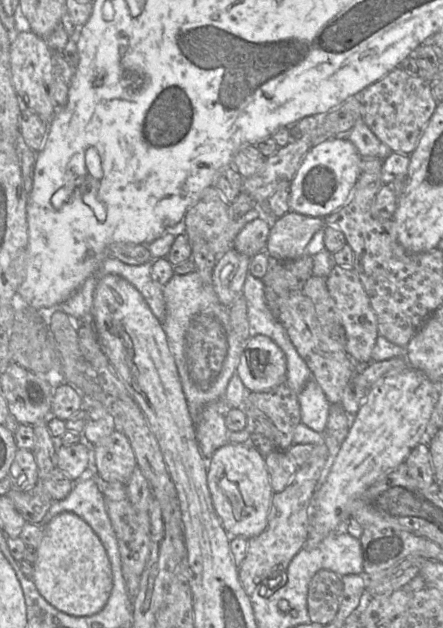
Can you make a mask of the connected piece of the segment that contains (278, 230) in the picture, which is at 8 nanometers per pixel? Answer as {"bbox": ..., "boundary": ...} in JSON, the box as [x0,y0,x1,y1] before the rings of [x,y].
{"bbox":[264,211,324,260],"boundary":[[[289,211],[276,217],[264,250],[271,260],[297,259],[305,254],[305,249],[313,235],[324,227],[324,218]]]}

